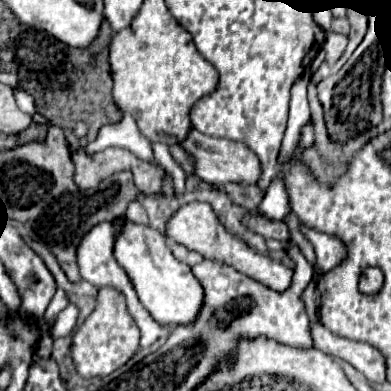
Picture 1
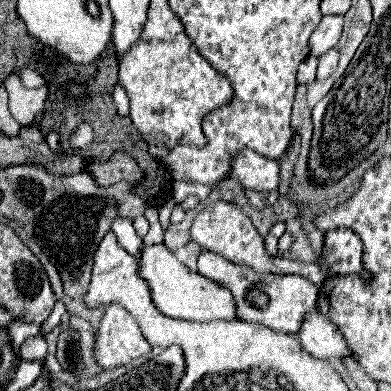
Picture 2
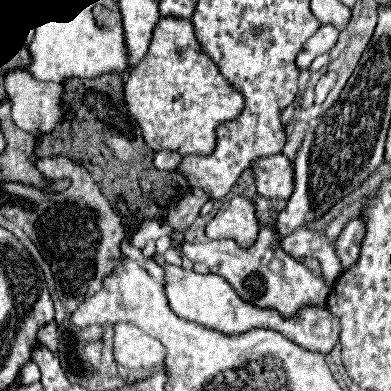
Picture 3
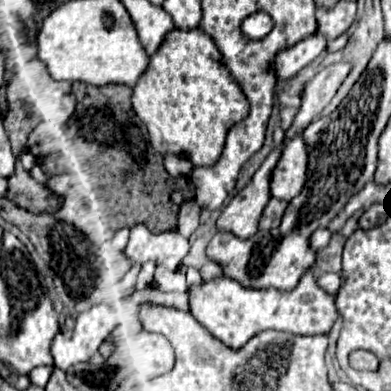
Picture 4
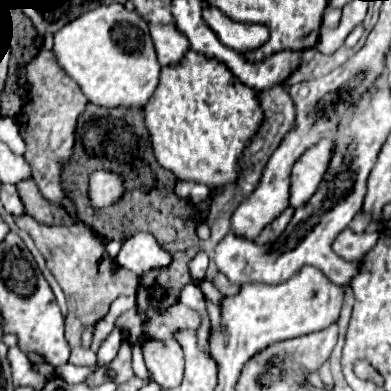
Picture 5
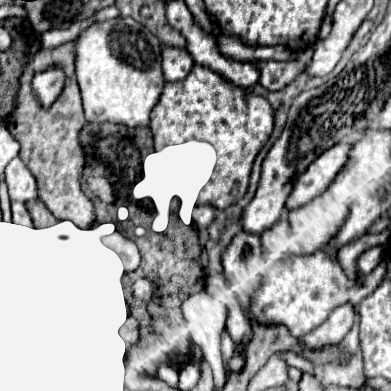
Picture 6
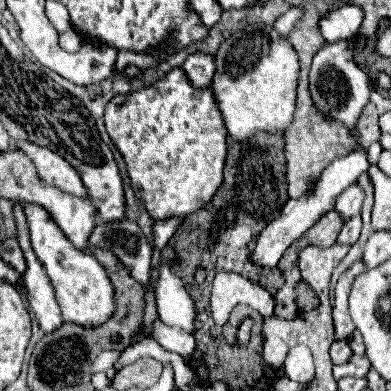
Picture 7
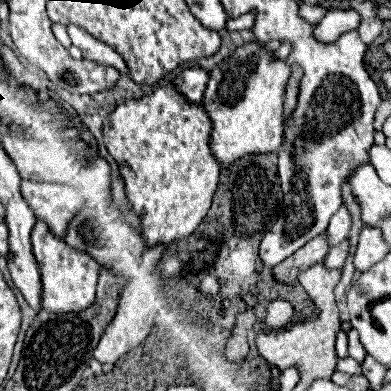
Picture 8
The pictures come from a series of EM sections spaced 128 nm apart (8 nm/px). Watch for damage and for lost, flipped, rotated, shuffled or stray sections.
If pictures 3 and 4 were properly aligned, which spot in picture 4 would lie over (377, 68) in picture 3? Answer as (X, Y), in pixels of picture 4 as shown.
(375, 62)

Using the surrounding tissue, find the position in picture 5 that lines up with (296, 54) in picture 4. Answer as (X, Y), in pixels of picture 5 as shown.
(298, 60)

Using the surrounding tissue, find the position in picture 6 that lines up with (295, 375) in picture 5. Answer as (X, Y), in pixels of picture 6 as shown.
(300, 371)

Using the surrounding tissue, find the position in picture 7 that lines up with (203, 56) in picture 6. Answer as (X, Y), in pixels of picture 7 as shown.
(182, 52)

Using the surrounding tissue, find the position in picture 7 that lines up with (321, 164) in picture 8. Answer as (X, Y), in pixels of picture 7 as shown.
(317, 160)

